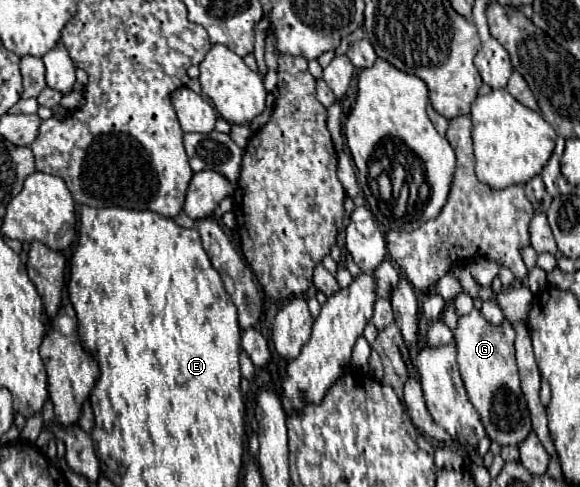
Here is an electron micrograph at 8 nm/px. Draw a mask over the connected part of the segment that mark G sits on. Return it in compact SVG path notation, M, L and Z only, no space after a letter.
M473 310L471 314L459 318L459 324L453 332L457 344L457 364L469 400L481 414L481 422L487 430L487 436L499 446L523 442L531 434L531 418L519 386L519 370L513 348L513 324L503 322L501 326L493 326L481 316L479 310Z

